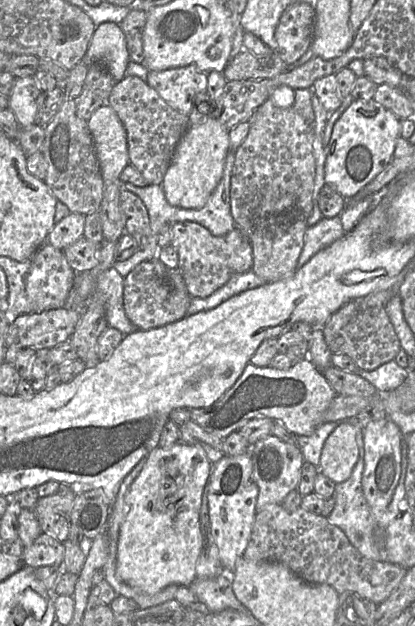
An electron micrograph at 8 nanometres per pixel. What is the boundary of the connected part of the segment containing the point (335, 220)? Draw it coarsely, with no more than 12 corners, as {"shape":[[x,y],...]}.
{"shape":[[313,188],[313,210],[297,261],[306,264],[342,238],[340,215],[323,217]]}

